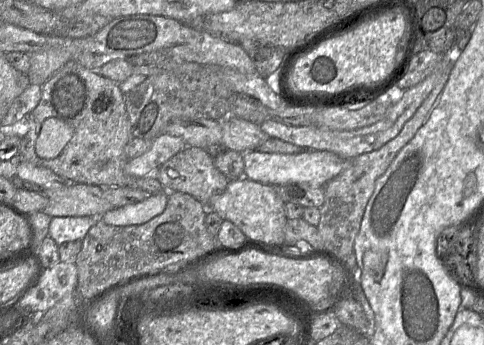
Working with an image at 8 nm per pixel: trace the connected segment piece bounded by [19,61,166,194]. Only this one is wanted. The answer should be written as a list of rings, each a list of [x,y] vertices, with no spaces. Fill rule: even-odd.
[[[69,61],[58,72],[56,72],[48,81],[46,81],[43,85],[41,85],[41,92],[42,92],[41,99],[38,105],[35,107],[33,111],[31,111],[27,115],[27,122],[29,125],[29,130],[26,133],[26,135],[22,137],[20,146],[19,146],[19,155],[21,156],[23,160],[26,160],[34,165],[44,166],[50,169],[53,173],[55,173],[59,177],[65,179],[66,181],[70,181],[70,182],[83,183],[83,184],[88,184],[88,185],[96,185],[100,187],[128,187],[132,189],[139,189],[142,191],[147,191],[150,194],[157,194],[157,193],[166,191],[164,190],[164,187],[161,185],[161,183],[156,179],[154,175],[143,177],[143,178],[137,178],[137,177],[130,176],[129,174],[125,172],[125,166],[128,161],[128,158],[126,156],[126,145],[128,144],[129,139],[130,139],[130,125],[129,125],[127,111],[126,111],[125,102],[124,102],[124,94],[121,91],[118,83],[102,76],[97,70],[91,70],[91,69],[85,68],[84,66],[80,65],[76,61]],[[50,117],[56,117],[62,120],[63,122],[67,123],[68,125],[70,125],[73,128],[73,135],[70,141],[67,143],[67,145],[64,147],[64,149],[61,151],[61,153],[56,158],[45,160],[45,159],[40,158],[36,154],[35,142],[39,135],[43,122],[47,118],[50,118]]]

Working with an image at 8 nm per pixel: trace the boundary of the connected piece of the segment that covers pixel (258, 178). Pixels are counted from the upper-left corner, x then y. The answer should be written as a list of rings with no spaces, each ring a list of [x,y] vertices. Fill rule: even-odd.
[[[303,149],[295,154],[267,153],[253,150],[242,153],[245,164],[244,177],[262,184],[278,186],[291,183],[307,183],[324,187],[346,168],[346,160],[337,154],[324,151]]]

